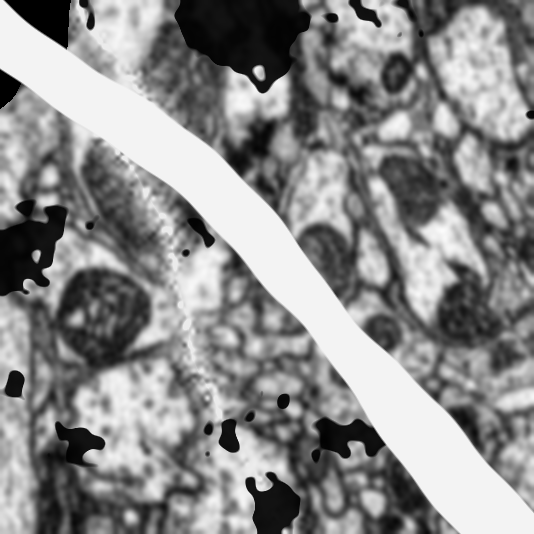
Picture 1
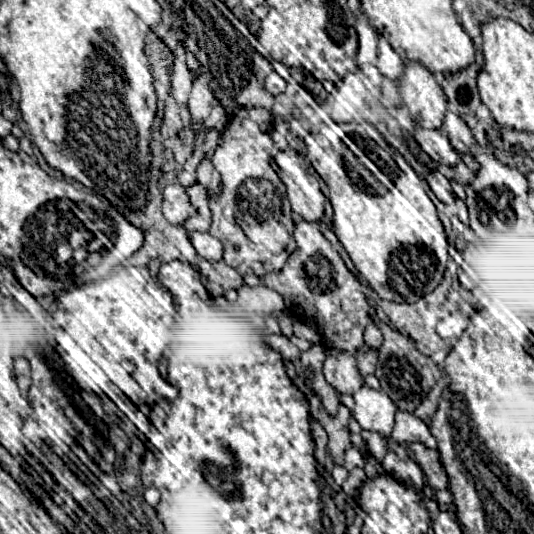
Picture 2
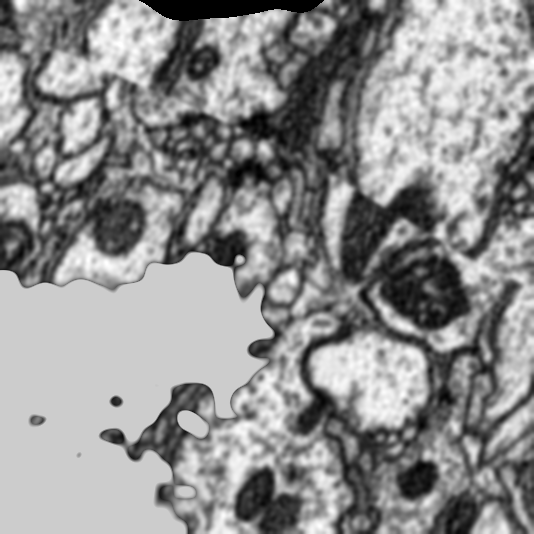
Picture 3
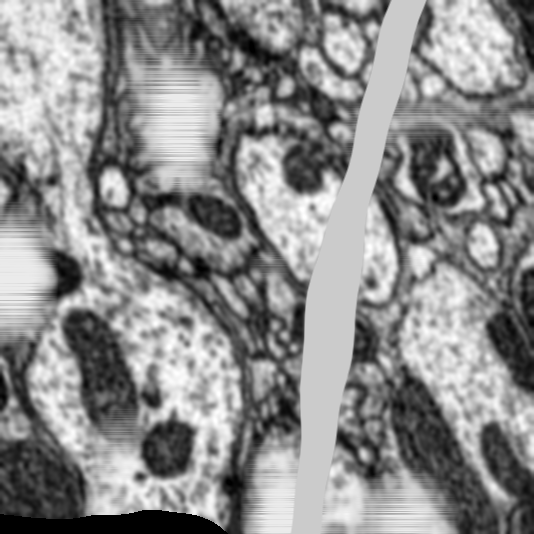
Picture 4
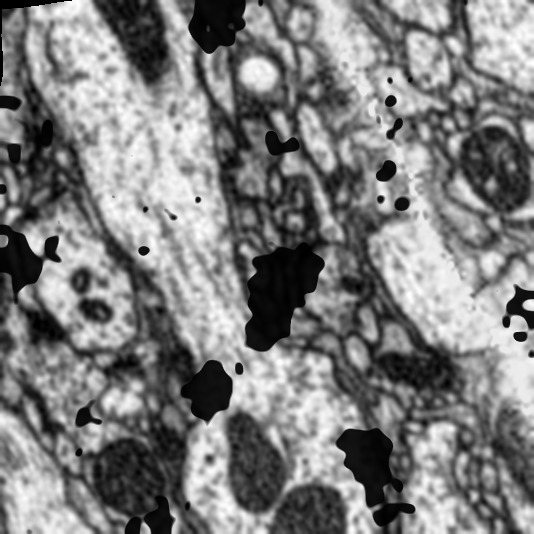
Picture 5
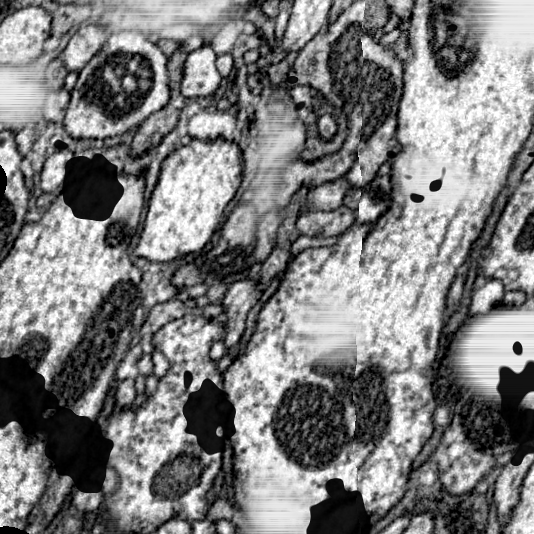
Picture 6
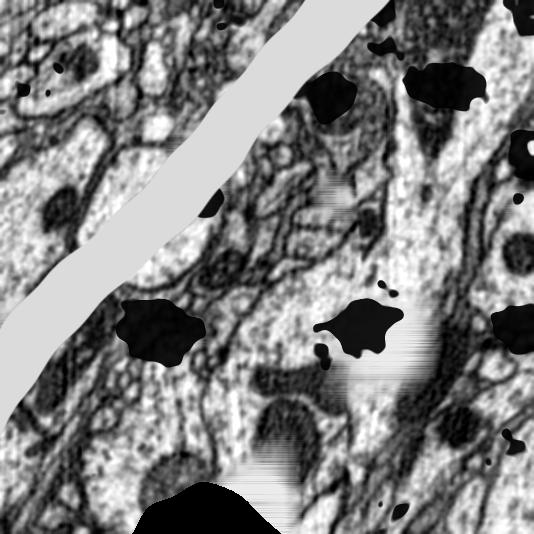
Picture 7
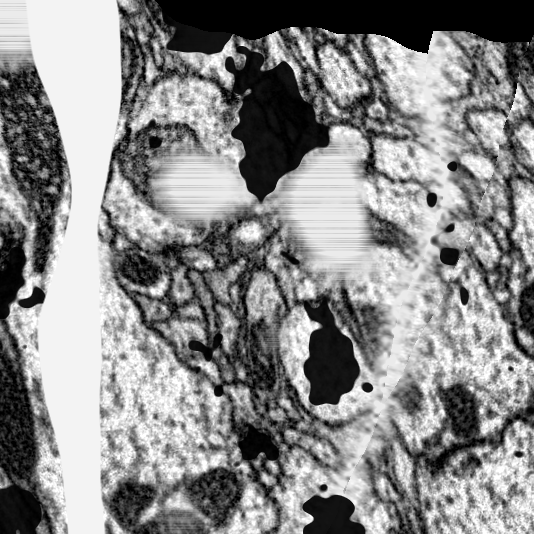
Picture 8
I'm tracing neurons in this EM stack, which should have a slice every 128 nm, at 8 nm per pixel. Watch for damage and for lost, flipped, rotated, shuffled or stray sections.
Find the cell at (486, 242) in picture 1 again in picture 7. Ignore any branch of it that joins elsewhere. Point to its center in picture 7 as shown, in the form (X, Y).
(151, 79)

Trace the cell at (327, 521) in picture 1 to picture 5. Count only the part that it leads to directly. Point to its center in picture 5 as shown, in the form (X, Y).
(388, 412)

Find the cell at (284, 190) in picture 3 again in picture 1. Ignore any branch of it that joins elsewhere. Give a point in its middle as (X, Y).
(238, 285)

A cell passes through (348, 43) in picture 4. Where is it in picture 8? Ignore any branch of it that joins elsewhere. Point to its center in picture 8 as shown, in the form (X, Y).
(338, 75)

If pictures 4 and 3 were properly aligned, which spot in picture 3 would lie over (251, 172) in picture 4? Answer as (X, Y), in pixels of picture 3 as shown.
(160, 251)

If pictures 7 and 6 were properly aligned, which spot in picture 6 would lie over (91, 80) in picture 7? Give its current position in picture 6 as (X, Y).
(148, 89)

